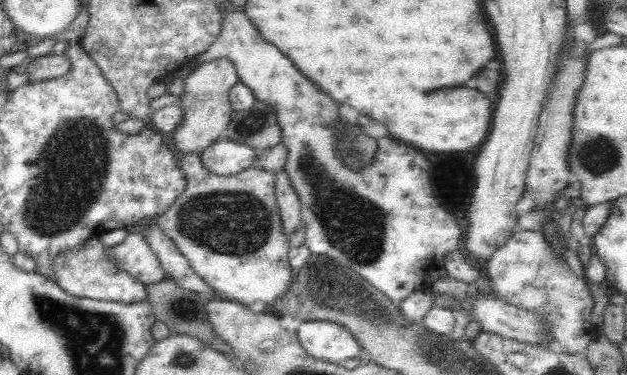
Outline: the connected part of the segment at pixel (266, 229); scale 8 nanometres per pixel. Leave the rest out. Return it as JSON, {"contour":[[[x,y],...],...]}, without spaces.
{"contour":[[[190,151],[181,156],[187,176],[187,190],[163,215],[155,219],[158,227],[175,242],[183,255],[189,258],[193,270],[217,288],[220,299],[235,300],[248,306],[255,301],[265,303],[273,310],[294,283],[296,270],[289,263],[289,236],[285,232],[276,199],[275,172],[253,165],[233,175],[219,175],[203,164],[201,152]]]}

